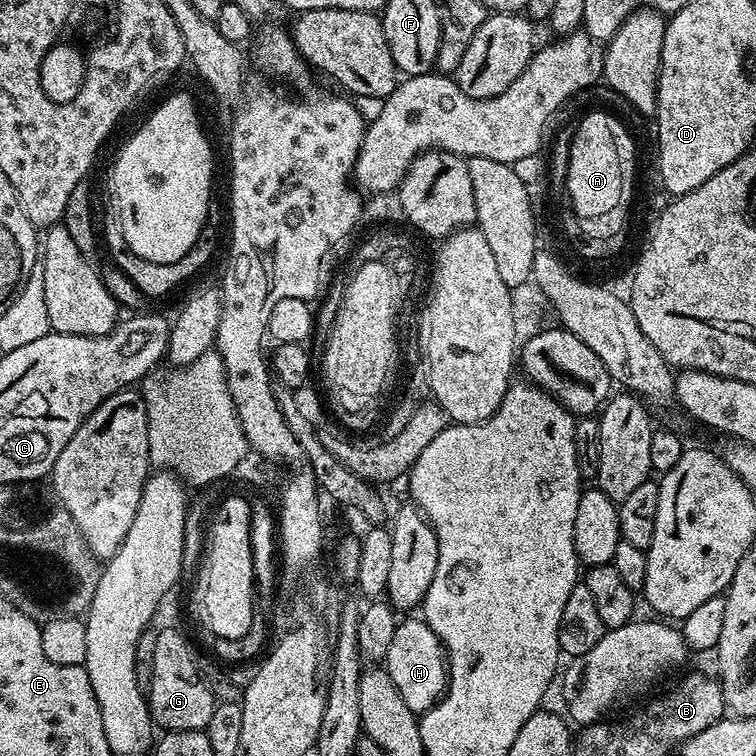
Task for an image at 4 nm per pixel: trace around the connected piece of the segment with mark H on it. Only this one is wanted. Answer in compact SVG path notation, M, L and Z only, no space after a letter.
M422 618L401 619L394 630L394 638L396 640L390 642L390 650L383 661L388 674L412 712L429 712L444 695L448 683L445 646L438 634L434 634L434 630L430 630L430 626Z

